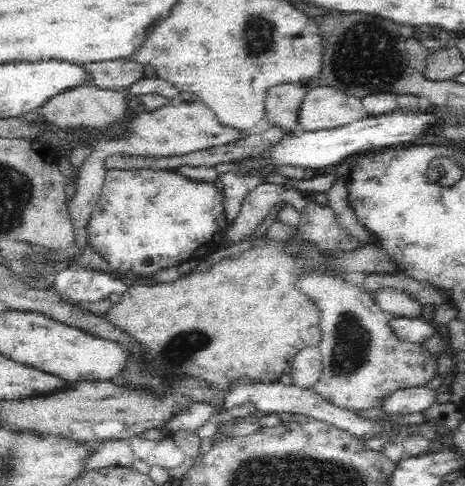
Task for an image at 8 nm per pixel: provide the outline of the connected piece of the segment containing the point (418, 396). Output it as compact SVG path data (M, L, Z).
M428 387L404 389L395 392L390 399L385 400L381 409L390 415L422 412L436 403L438 395L434 389Z

